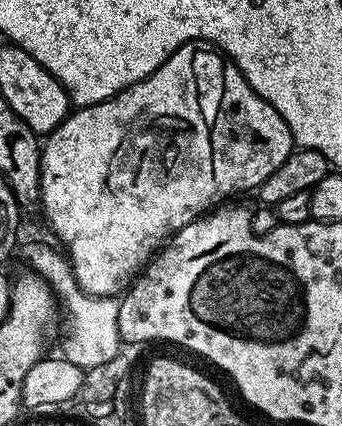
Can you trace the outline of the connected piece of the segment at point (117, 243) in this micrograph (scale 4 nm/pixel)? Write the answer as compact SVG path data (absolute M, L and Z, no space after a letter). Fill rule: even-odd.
M195 39L193 43L180 45L180 49L173 51L164 61L164 65L160 65L160 69L156 69L139 83L133 83L119 95L113 95L111 99L105 99L103 103L91 107L71 110L66 120L45 136L41 144L40 208L42 207L43 213L46 214L55 237L59 239L57 242L64 248L64 254L69 260L80 289L84 289L89 295L118 297L125 292L135 276L154 258L171 235L175 235L177 231L184 229L211 209L217 208L223 201L229 200L226 199L229 195L238 195L242 190L253 192L259 183L263 183L271 173L280 169L280 165L284 165L284 161L295 147L295 141L290 136L284 117L280 117L280 113L276 113L276 109L268 105L264 97L256 94L240 73L238 66L214 44L204 39Z

